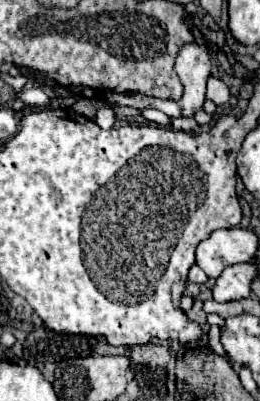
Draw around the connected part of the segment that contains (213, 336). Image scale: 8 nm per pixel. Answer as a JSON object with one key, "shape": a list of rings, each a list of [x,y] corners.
{"shape":[[[210,326],[210,329],[208,331],[208,338],[210,348],[218,355],[221,355],[222,357],[225,357],[226,359],[230,360],[229,357],[227,357],[227,354],[225,353],[225,350],[223,349],[223,346],[221,344],[220,328],[218,326]]]}

